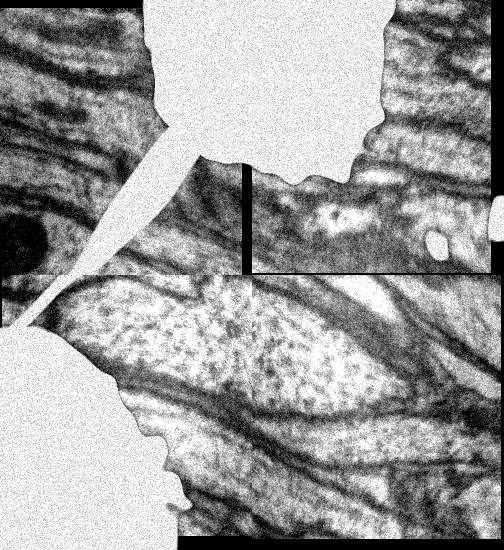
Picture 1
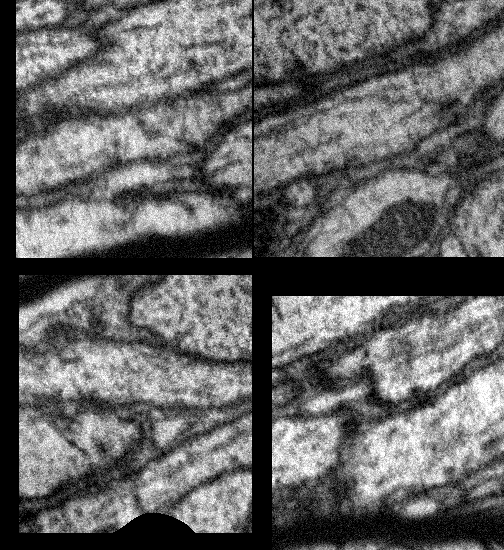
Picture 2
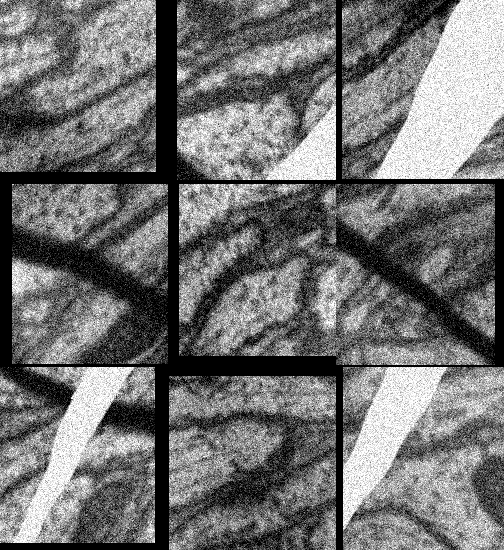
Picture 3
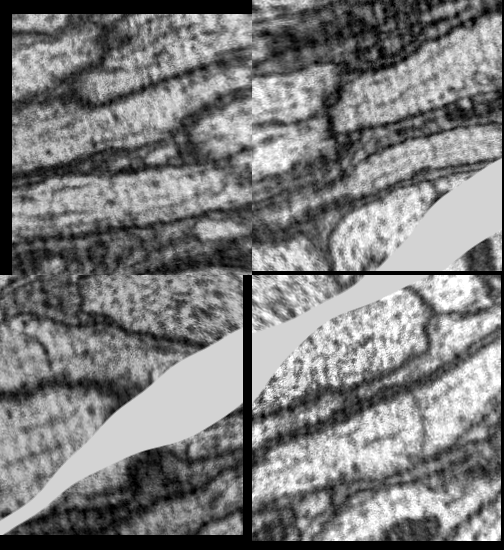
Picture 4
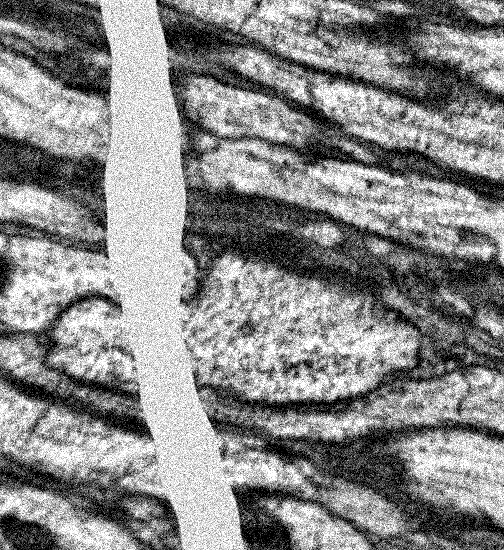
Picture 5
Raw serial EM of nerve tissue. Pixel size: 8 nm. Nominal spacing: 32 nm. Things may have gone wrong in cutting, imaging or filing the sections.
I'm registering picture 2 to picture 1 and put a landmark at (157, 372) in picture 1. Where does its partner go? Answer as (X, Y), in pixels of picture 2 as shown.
(362, 58)

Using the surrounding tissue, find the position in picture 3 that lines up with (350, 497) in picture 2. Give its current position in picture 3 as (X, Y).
(306, 335)

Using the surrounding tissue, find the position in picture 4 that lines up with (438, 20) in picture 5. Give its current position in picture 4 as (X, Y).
(89, 26)

